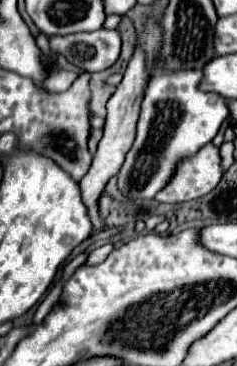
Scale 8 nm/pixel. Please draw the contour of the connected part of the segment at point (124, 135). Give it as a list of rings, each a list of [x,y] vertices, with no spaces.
[[[134,51],[126,73],[124,73],[120,85],[116,87],[116,93],[108,101],[108,115],[106,115],[106,123],[104,123],[104,133],[102,133],[102,139],[98,143],[98,151],[94,153],[94,161],[92,161],[88,173],[78,181],[84,205],[88,207],[92,231],[104,229],[104,221],[100,219],[100,213],[98,213],[98,201],[100,201],[110,177],[118,175],[120,165],[122,165],[126,153],[132,147],[132,141],[134,141],[134,135],[136,135],[136,121],[138,121],[138,115],[140,115],[138,107],[140,107],[140,101],[142,101],[144,87],[146,87],[146,59],[144,59],[142,53]]]

